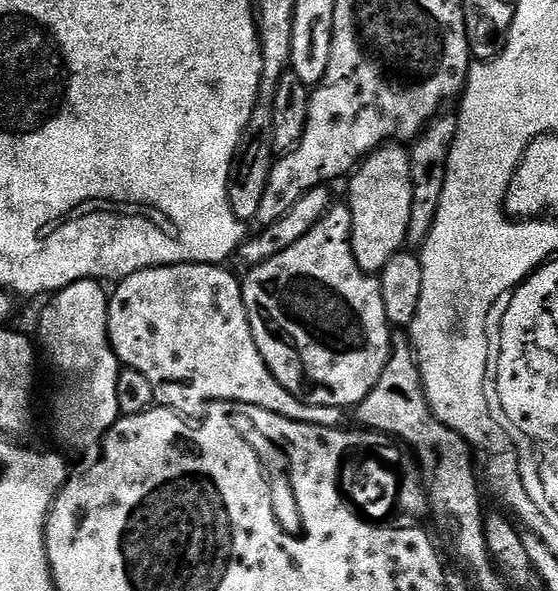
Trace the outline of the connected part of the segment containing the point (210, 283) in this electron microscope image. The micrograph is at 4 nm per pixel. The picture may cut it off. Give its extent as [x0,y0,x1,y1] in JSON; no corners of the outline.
[108,261,346,428]

